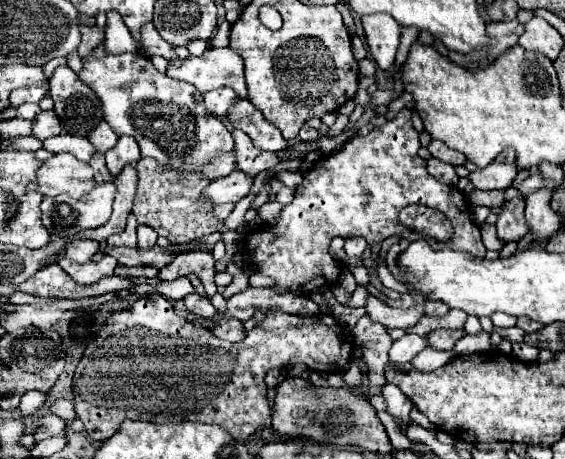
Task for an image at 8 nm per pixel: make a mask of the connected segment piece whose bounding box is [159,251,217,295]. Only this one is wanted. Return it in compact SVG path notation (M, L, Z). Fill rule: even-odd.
M191 251L191 253L181 253L173 259L173 263L165 265L161 271L159 271L159 279L161 281L173 281L177 279L179 275L189 275L189 273L195 273L201 283L205 285L207 293L213 295L217 291L217 285L213 281L213 275L215 275L215 259L211 253L205 253L205 251Z

